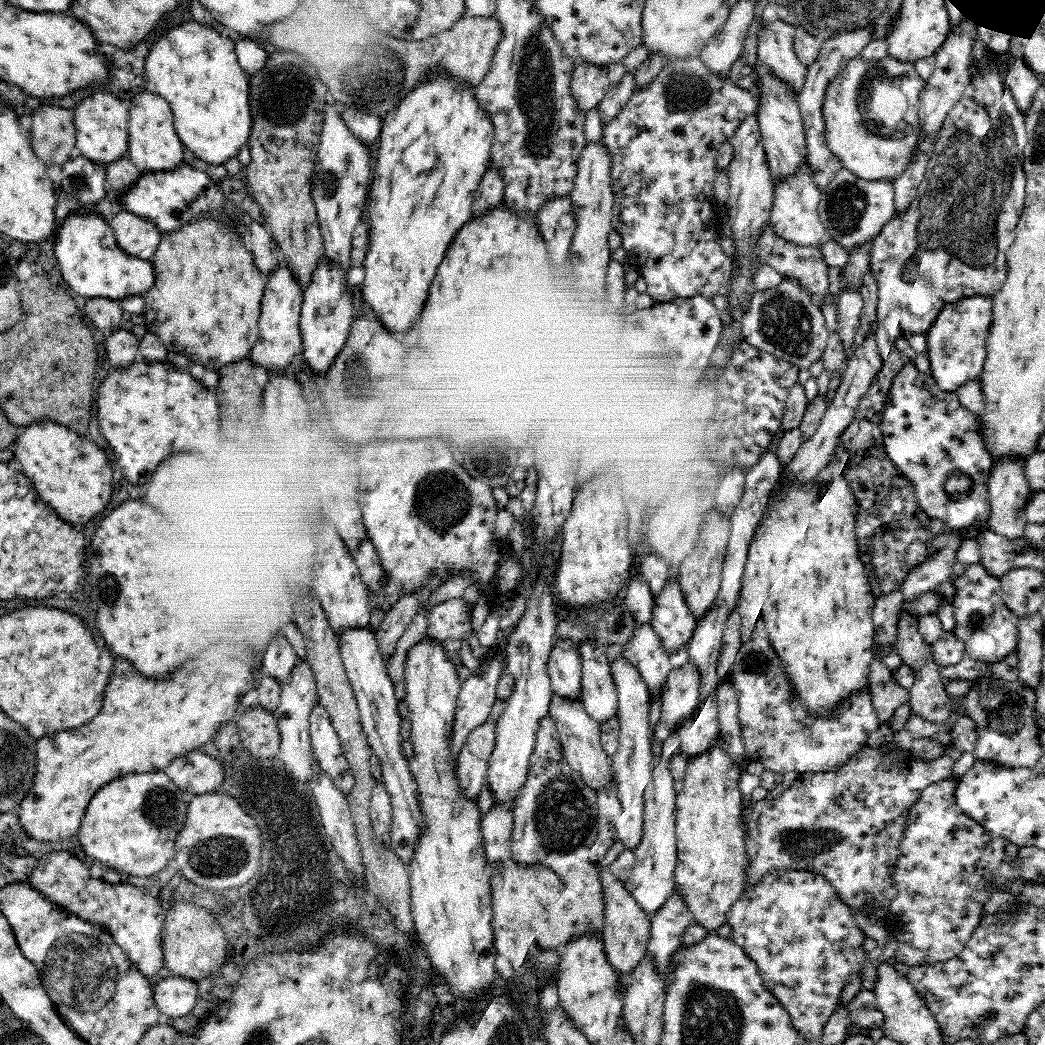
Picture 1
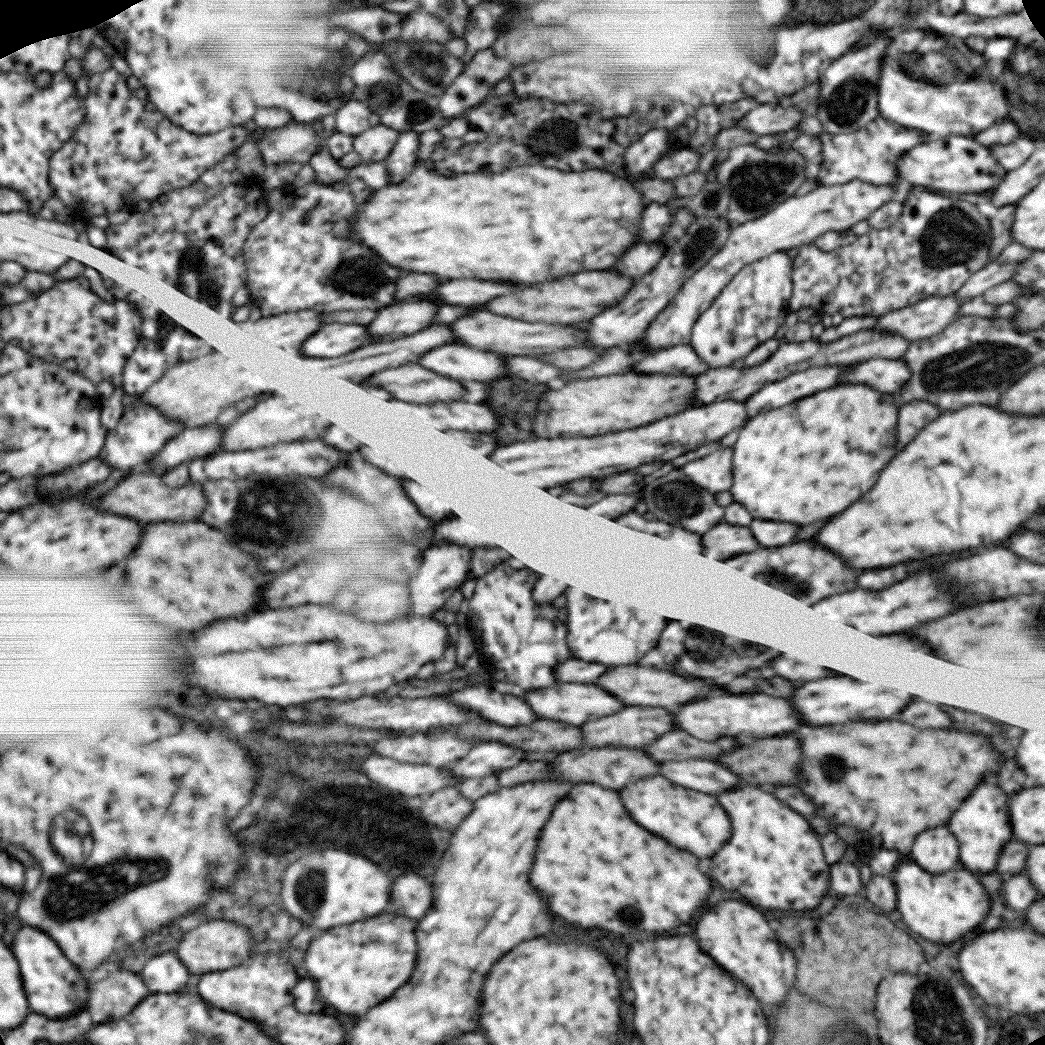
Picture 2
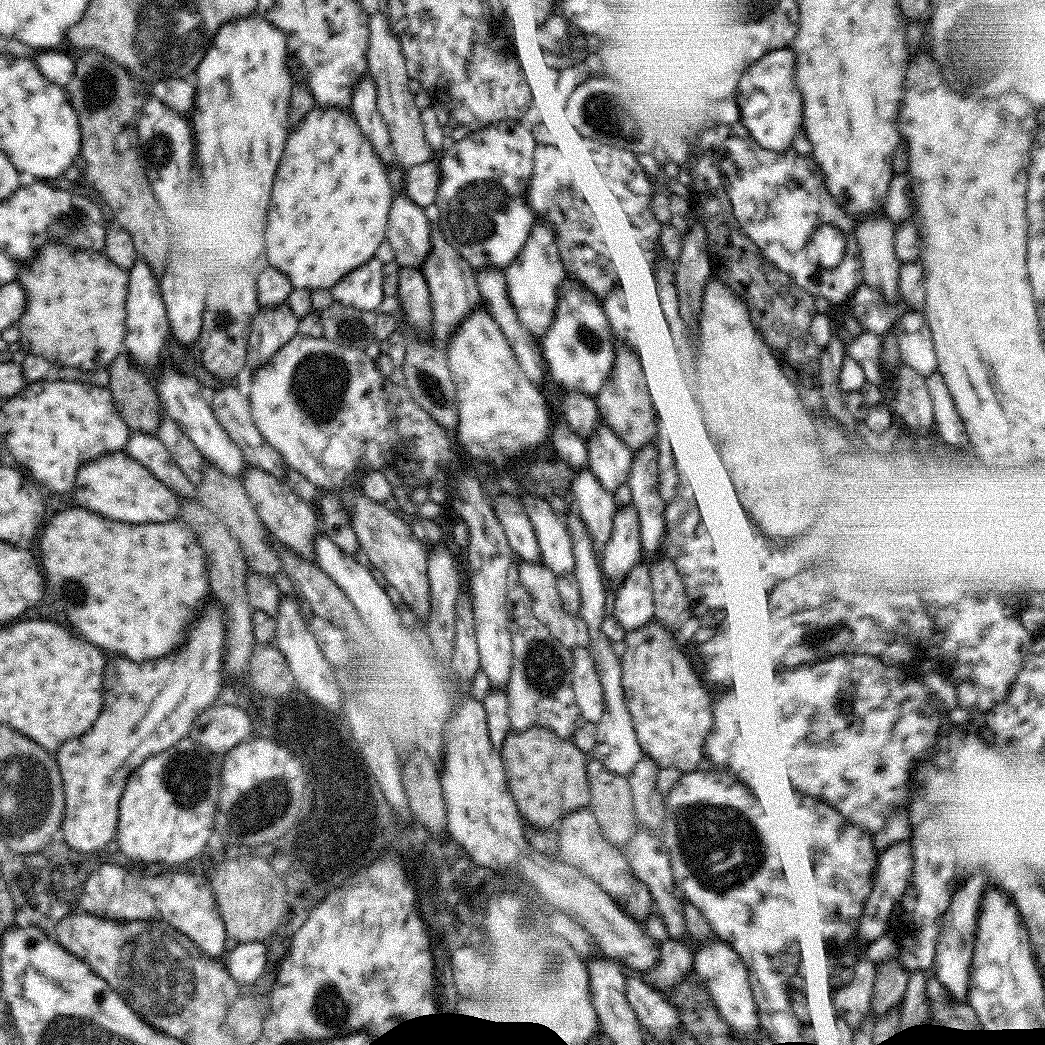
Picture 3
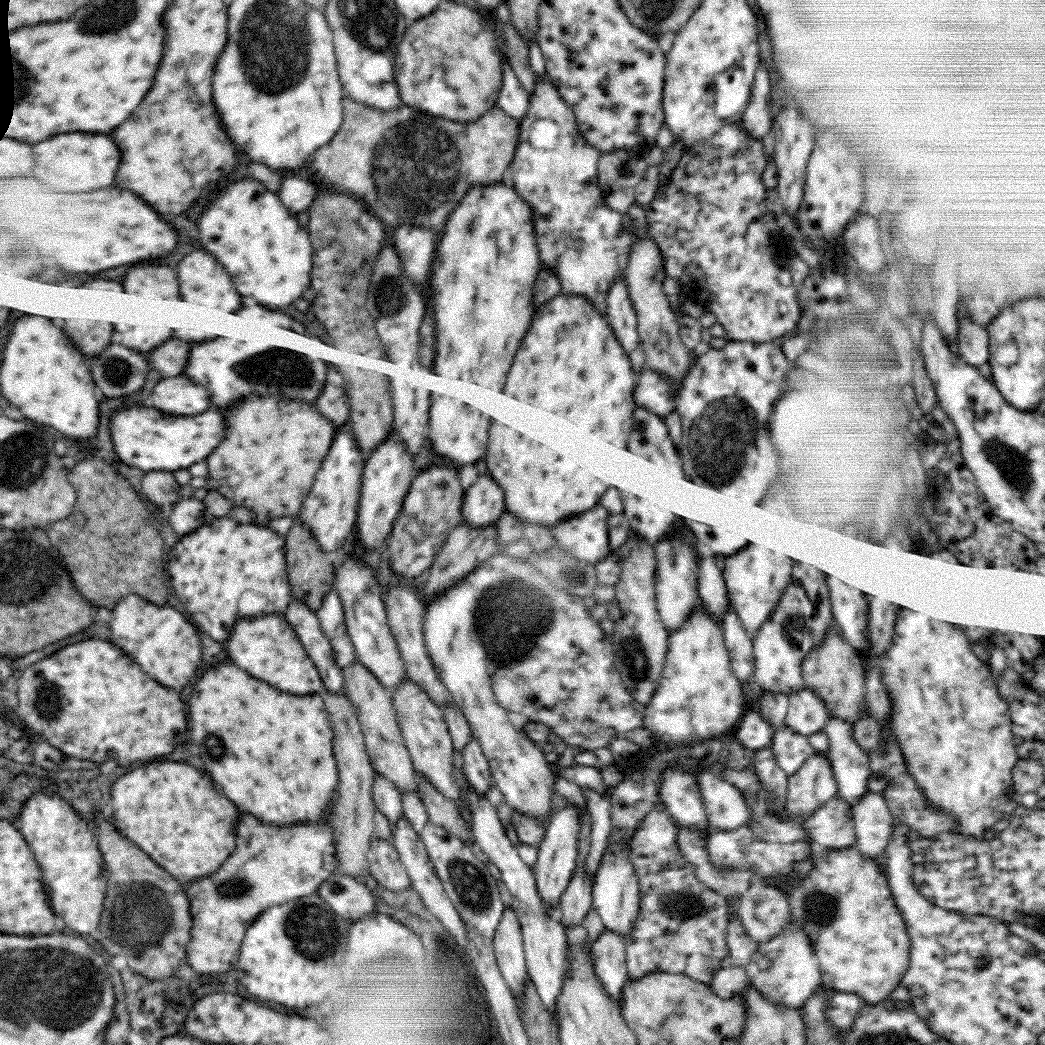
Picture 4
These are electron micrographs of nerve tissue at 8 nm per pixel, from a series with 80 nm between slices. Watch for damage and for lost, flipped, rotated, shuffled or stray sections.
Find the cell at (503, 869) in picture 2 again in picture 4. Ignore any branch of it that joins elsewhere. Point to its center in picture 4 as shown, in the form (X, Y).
(274, 863)

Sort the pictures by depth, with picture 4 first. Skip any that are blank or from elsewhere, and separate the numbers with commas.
4, 3, 1, 2

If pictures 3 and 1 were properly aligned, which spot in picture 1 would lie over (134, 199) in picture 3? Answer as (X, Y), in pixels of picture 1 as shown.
(292, 221)

